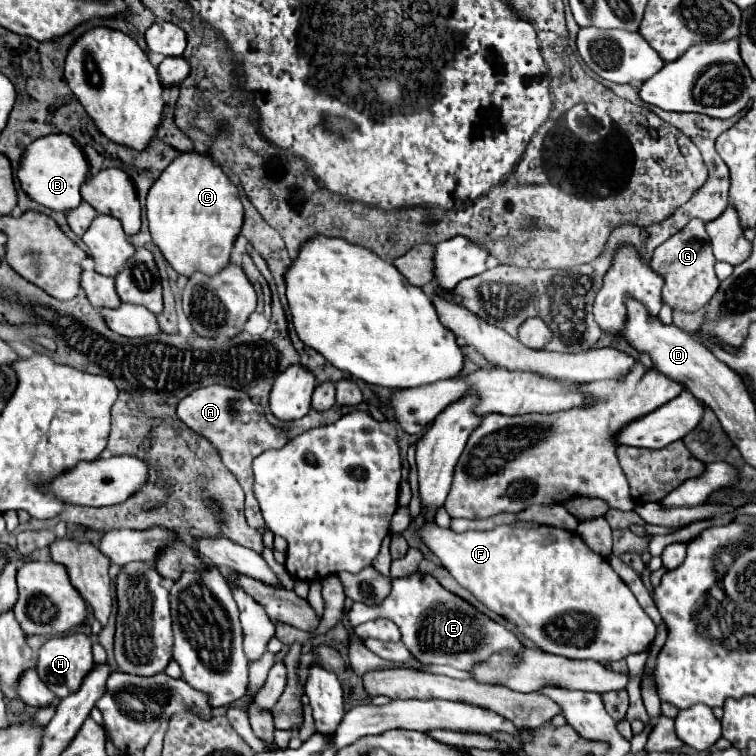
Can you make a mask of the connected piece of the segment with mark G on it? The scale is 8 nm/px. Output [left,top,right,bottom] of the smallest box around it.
[650,219,720,313]

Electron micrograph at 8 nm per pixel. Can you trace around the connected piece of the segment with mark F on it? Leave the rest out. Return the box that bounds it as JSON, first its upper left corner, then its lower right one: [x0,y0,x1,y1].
[420,523,656,665]

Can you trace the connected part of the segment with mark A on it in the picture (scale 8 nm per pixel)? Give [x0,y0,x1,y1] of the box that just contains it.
[178,385,286,529]

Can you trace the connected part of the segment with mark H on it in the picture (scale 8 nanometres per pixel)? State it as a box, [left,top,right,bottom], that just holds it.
[38,633,94,699]

